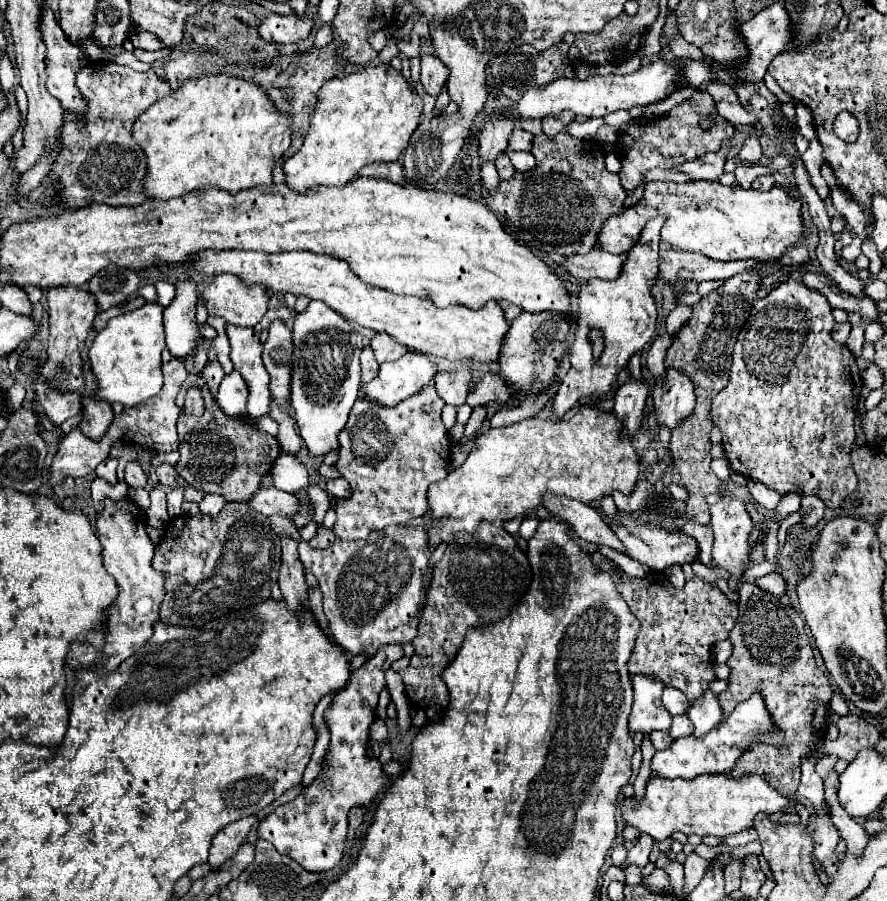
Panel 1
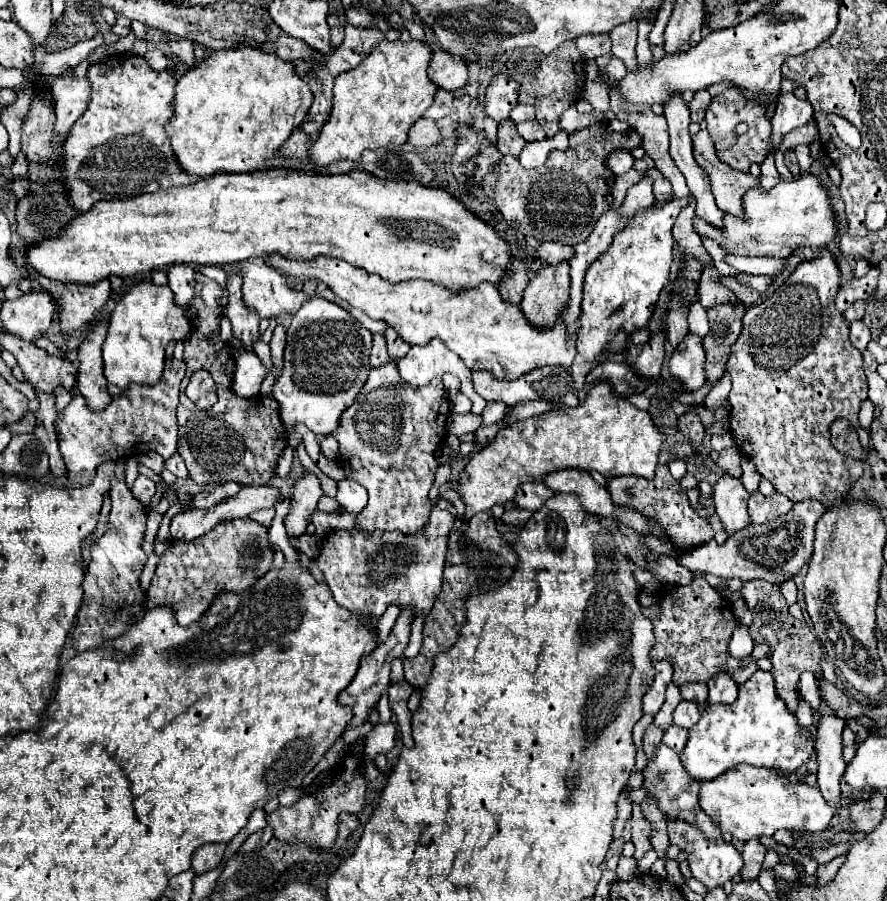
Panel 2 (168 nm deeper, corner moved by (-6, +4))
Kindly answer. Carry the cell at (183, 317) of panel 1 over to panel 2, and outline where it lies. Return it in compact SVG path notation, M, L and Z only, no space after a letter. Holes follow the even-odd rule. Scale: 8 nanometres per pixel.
M171 266L169 272L169 288L175 294L177 306L181 310L189 310L189 302L195 294L193 290L193 282L195 282L195 270L189 266Z

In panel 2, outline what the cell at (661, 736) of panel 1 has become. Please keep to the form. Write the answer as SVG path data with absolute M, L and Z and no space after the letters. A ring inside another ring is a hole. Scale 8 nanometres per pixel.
M671 726L665 732L665 736L663 736L663 744L667 744L669 748L673 748L675 752L681 752L683 746L685 746L685 742L687 742L687 736L689 736L687 730L683 730L679 726Z

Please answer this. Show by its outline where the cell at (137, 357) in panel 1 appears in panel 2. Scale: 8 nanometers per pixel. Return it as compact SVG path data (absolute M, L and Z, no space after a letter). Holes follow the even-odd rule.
M149 282L131 288L115 306L109 322L109 332L103 342L105 378L109 384L127 390L131 384L153 386L163 376L165 348L171 340L189 336L191 324L185 312L173 302L169 286L155 286Z

